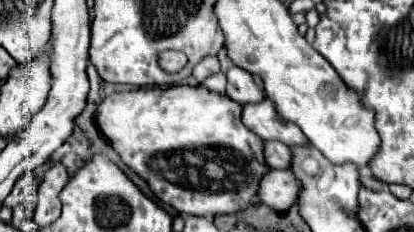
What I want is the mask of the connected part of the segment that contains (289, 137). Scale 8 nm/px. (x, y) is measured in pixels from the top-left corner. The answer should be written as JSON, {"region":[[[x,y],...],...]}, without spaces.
{"region":[[[263,99],[261,103],[243,105],[241,121],[257,133],[261,139],[275,139],[285,143],[287,147],[307,147],[307,137],[299,131],[297,125],[281,121],[281,117],[275,113],[273,101]]]}

